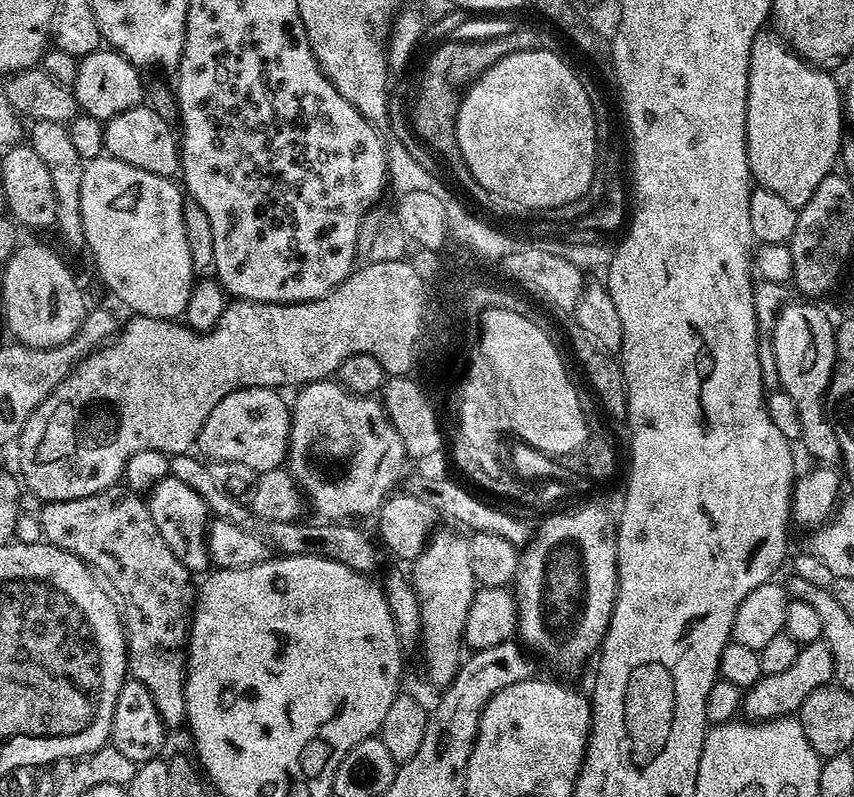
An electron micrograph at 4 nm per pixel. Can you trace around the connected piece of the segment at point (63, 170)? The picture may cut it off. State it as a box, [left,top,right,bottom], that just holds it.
[30,121,86,248]

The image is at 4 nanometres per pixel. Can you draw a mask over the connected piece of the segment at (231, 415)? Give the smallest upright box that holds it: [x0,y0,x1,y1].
[198,388,292,474]

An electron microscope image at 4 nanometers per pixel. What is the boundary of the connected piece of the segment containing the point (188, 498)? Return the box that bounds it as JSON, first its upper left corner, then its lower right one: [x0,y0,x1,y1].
[148,476,210,574]

